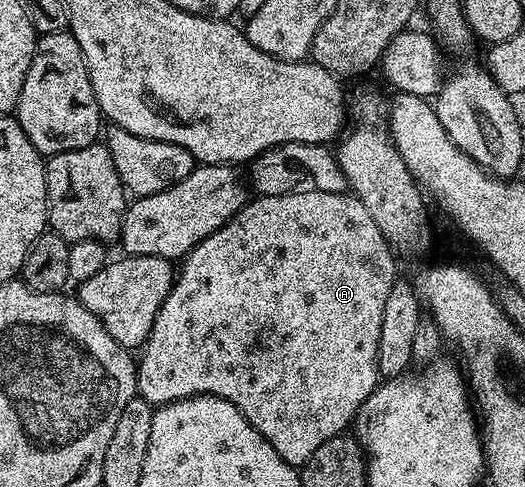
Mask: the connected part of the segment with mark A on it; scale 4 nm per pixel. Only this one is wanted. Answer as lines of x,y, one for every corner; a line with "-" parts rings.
292,192
282,196
257,196
250,199
215,234
203,238
184,257
176,273
173,288
167,294
163,306
149,331
149,337
140,349
137,364
137,390
140,399
160,406
192,396
218,396
234,404
247,418
247,422
283,458
283,462
300,466
323,446
332,436
340,436
352,425
359,406
377,389
377,351
379,350
379,329
383,327
383,305
391,291
393,281
398,279
397,264
393,261
395,252
375,226
374,219
367,214
363,202
353,194
345,192

